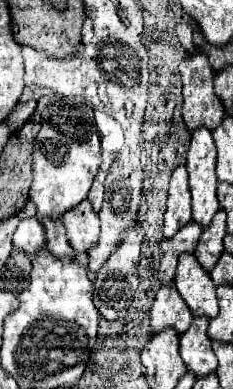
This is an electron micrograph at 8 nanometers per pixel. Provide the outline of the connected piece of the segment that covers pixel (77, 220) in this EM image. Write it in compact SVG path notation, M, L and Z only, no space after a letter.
M89 200L79 202L75 210L67 210L61 222L67 228L67 240L77 252L87 252L99 240L99 216L93 212Z

